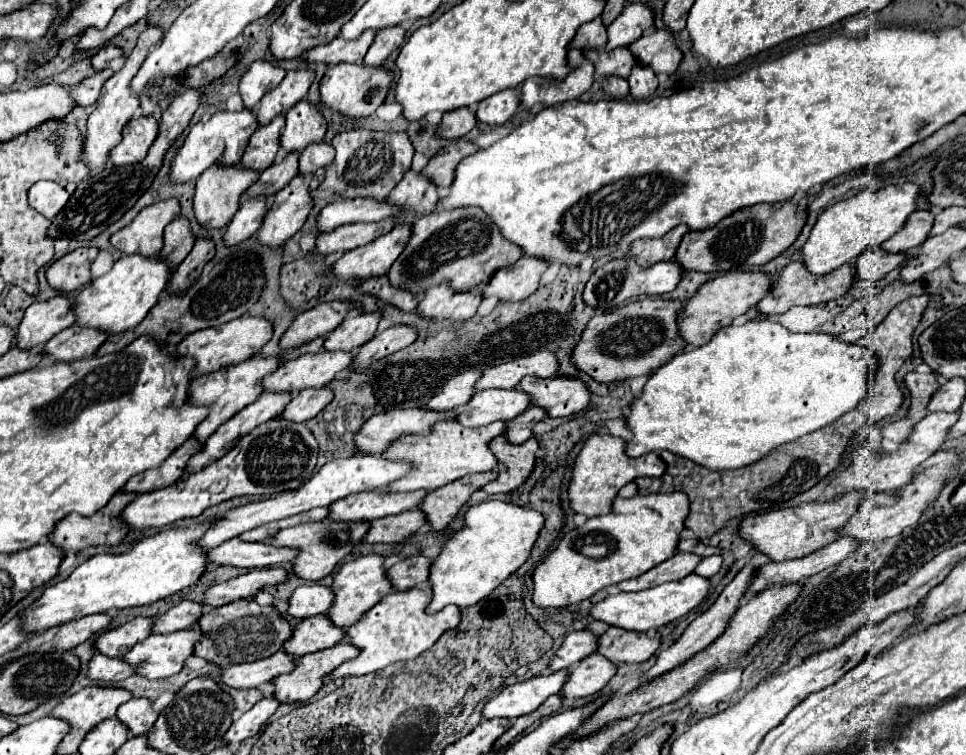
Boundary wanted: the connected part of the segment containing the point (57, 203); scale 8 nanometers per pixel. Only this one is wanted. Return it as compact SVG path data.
M36 182L28 190L30 208L34 208L38 214L46 216L48 220L52 220L64 208L68 198L70 198L70 194L60 184L52 184L52 182Z

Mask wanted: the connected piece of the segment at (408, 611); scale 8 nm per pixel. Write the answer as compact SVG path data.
M430 584L410 588L404 592L392 592L384 596L370 612L362 616L354 626L348 628L348 636L354 646L360 648L360 654L354 660L348 660L340 668L336 668L328 678L340 678L340 676L362 676L370 674L376 670L386 668L388 664L394 662L404 662L404 660L414 660L422 652L426 652L446 630L452 630L460 624L462 612L458 606L448 606L436 614L426 614L426 606L432 600L432 588Z

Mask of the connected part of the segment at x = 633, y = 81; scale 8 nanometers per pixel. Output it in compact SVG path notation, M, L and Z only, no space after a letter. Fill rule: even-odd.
M640 64L634 66L628 82L630 82L630 94L636 100L652 98L656 94L656 88L658 88L656 74L648 66L640 66Z

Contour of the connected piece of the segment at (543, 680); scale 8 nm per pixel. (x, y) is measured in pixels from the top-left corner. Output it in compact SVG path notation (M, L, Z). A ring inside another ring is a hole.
M558 670L550 674L538 674L524 682L506 686L496 698L484 706L484 718L520 718L538 710L544 700L558 694L568 680L568 670Z

